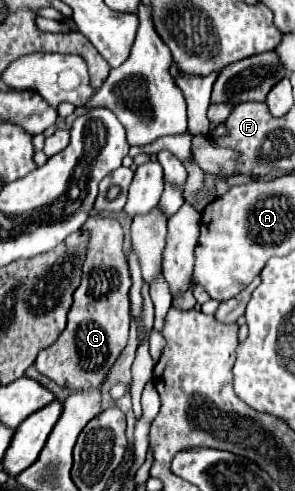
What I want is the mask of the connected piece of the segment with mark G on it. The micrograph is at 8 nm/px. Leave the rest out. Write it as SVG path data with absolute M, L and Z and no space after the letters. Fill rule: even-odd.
M90 216L80 232L90 234L90 240L82 270L82 282L74 292L66 330L36 358L36 370L42 376L50 378L60 388L70 390L90 390L104 384L126 346L130 326L128 290L132 286L132 280L126 258L122 254L124 232L118 220L110 216Z

